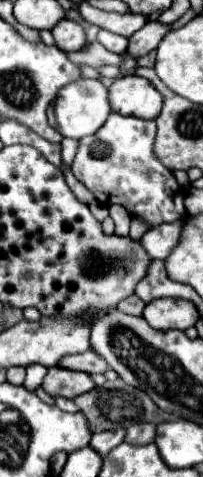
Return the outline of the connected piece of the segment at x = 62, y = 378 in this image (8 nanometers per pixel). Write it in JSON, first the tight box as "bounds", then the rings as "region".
{"bounds":[42,366,94,400],"region":[[[58,366],[48,368],[48,374],[44,378],[42,388],[50,396],[62,396],[68,400],[74,400],[76,396],[90,392],[94,388],[94,382],[88,374],[72,372],[72,370],[60,370]]]}

